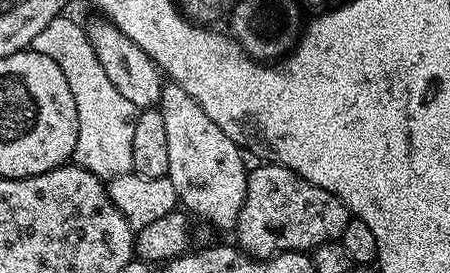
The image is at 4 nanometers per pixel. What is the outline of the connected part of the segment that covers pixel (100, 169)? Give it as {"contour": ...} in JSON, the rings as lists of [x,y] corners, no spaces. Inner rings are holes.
{"contour":[[[66,17],[52,20],[52,24],[37,33],[36,40],[30,42],[30,49],[53,60],[60,67],[60,72],[64,72],[68,88],[72,88],[78,117],[78,139],[73,161],[103,180],[124,176],[132,171],[132,128],[136,108],[108,81],[104,67],[100,65],[100,60],[96,60],[96,52],[92,52],[83,23]]]}

